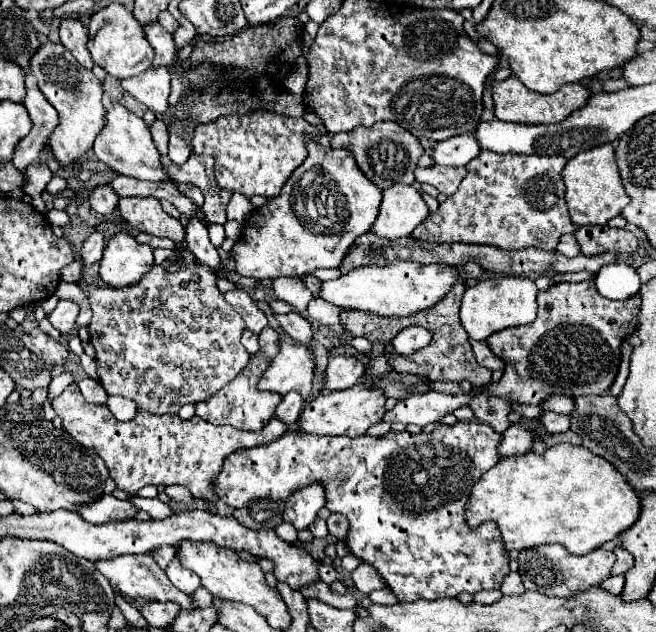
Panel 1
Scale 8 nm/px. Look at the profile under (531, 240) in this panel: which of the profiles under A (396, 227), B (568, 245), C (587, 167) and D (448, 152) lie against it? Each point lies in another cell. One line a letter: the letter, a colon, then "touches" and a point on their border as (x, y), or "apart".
A: touches (419, 224)
B: touches (559, 237)
C: touches (564, 195)
D: touches (474, 158)

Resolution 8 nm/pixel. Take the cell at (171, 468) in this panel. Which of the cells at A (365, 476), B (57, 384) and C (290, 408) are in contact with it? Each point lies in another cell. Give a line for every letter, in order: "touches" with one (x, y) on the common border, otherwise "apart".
A: touches (239, 450)
B: touches (62, 390)
C: touches (282, 420)

